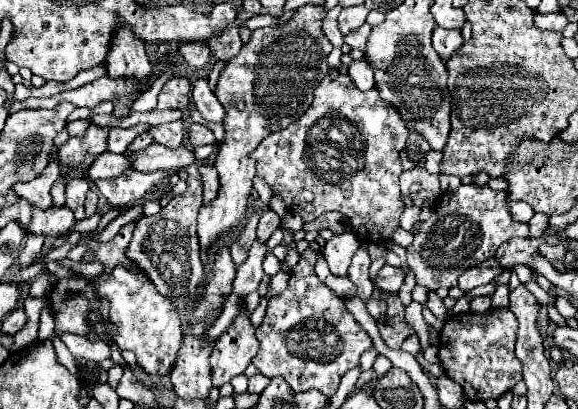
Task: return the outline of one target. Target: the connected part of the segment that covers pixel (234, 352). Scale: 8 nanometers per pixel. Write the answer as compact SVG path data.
M238 314L234 324L222 332L212 350L212 384L220 388L236 374L242 374L258 352L258 340L246 314Z

